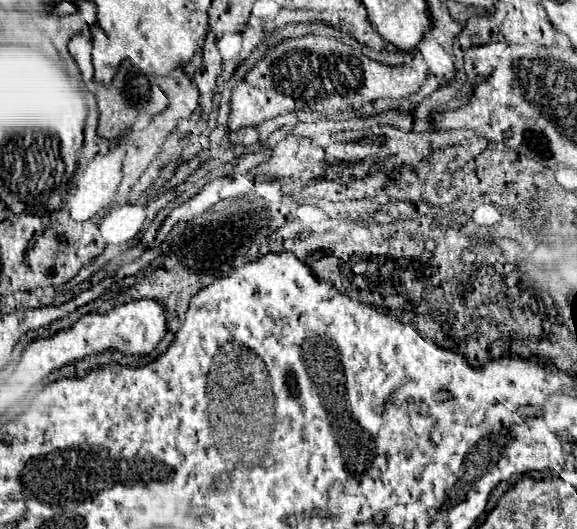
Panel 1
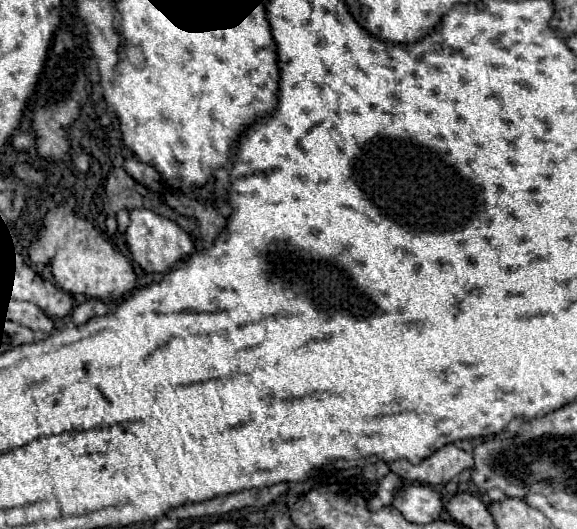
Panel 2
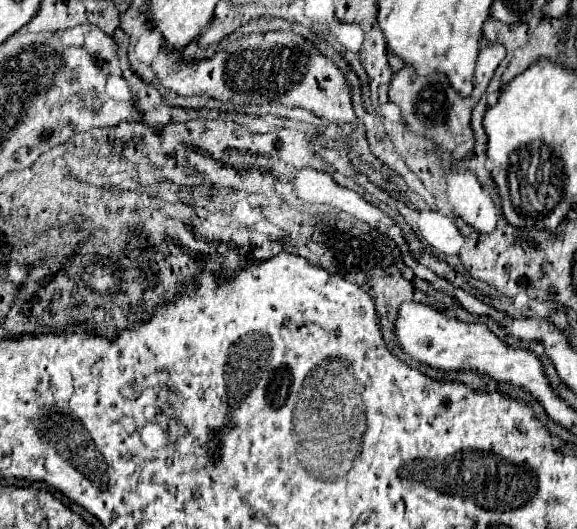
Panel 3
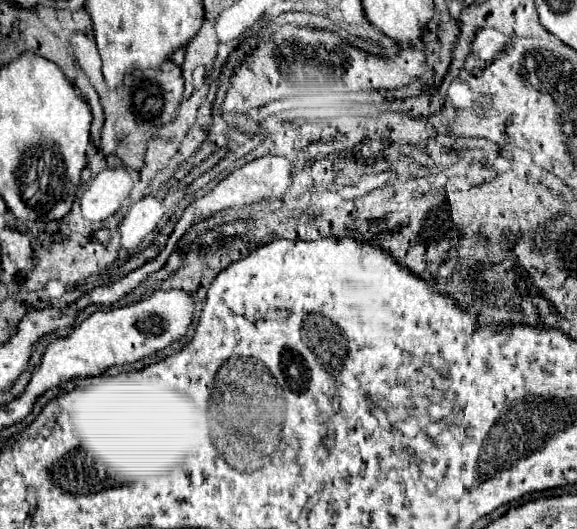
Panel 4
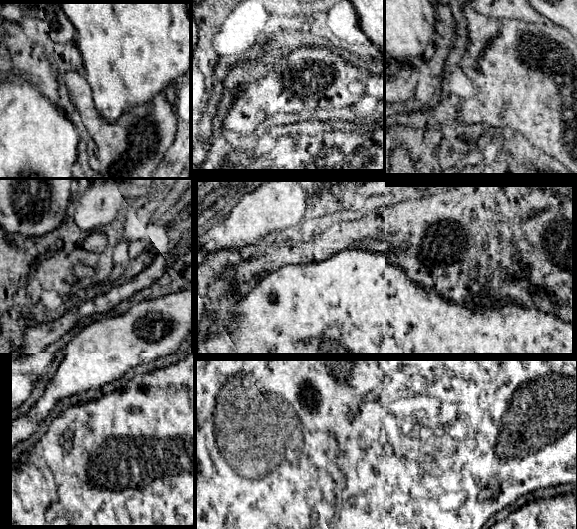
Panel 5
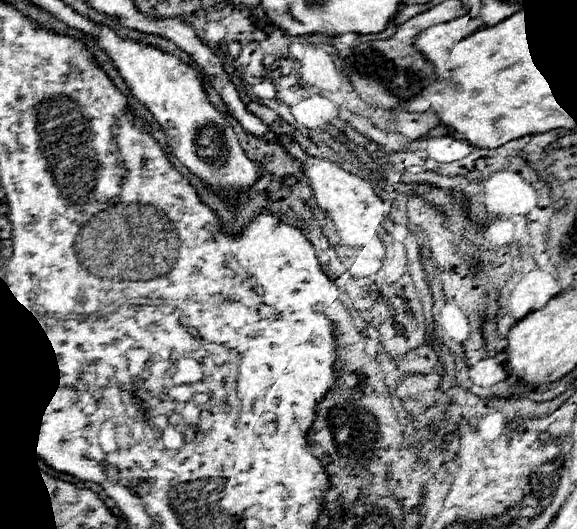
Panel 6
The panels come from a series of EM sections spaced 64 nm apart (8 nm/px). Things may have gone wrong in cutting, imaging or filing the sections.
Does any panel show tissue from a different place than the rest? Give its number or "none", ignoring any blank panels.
2

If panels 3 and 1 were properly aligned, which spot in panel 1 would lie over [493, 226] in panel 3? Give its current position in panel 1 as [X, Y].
[75, 217]

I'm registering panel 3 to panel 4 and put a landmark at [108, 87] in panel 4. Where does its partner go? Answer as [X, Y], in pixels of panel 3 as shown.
[467, 97]

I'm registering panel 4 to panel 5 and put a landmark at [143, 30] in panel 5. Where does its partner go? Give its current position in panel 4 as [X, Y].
[152, 0]

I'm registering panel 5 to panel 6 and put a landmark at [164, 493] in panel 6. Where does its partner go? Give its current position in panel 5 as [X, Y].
[510, 451]

